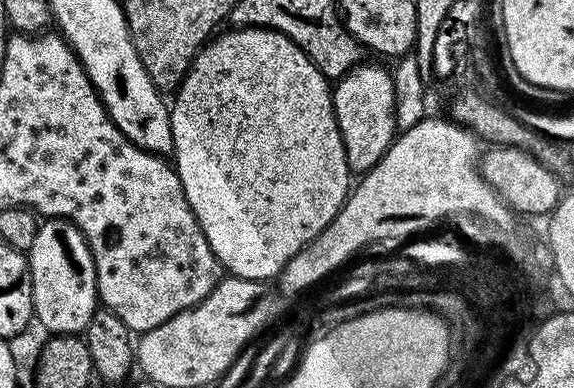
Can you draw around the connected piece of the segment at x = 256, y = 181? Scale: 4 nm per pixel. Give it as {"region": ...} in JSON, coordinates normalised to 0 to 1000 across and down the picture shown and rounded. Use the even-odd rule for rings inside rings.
{"region":[[[418,70],[399,77],[375,88],[347,131],[331,183],[301,247],[296,265],[303,366],[300,418],[310,433],[310,454],[321,477],[328,528],[348,590],[355,590],[355,611],[362,611],[362,631],[369,631],[369,652],[389,691],[420,719],[470,724],[476,709],[477,716],[490,711],[498,675],[516,652],[523,652],[526,637],[540,634],[544,619],[580,570],[613,490],[613,443],[603,412],[599,363],[592,353],[585,312],[577,206],[564,201],[544,155],[502,93],[488,88],[486,80],[469,80],[463,70]]]}

